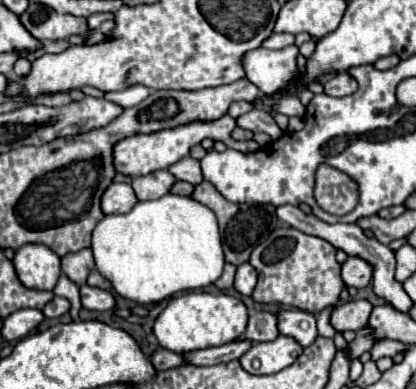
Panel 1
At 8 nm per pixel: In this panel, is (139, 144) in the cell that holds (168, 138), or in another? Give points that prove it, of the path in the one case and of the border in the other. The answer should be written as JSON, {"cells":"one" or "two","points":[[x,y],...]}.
{"cells":"one","points":[[151,152]]}

